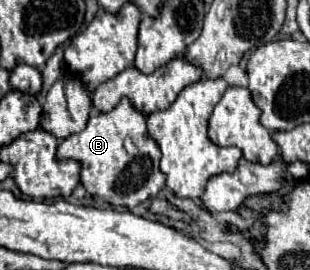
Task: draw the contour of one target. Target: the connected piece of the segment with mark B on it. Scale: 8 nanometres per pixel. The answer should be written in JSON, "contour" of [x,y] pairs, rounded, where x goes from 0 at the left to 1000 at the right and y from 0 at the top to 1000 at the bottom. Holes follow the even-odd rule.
{"contour":[[[410,359],[390,367],[390,381],[365,411],[345,411],[345,419],[306,411],[287,433],[281,470],[268,485],[235,493],[216,515],[203,515],[184,559],[184,589],[261,596],[268,604],[261,685],[274,685],[274,700],[294,722],[371,767],[377,759],[435,767],[474,737],[494,737],[532,693],[532,663],[539,663],[539,648],[513,633],[519,559],[500,515],[481,507],[468,426],[442,411]],[[410,515],[435,530],[442,574],[423,574],[403,552]]]}

